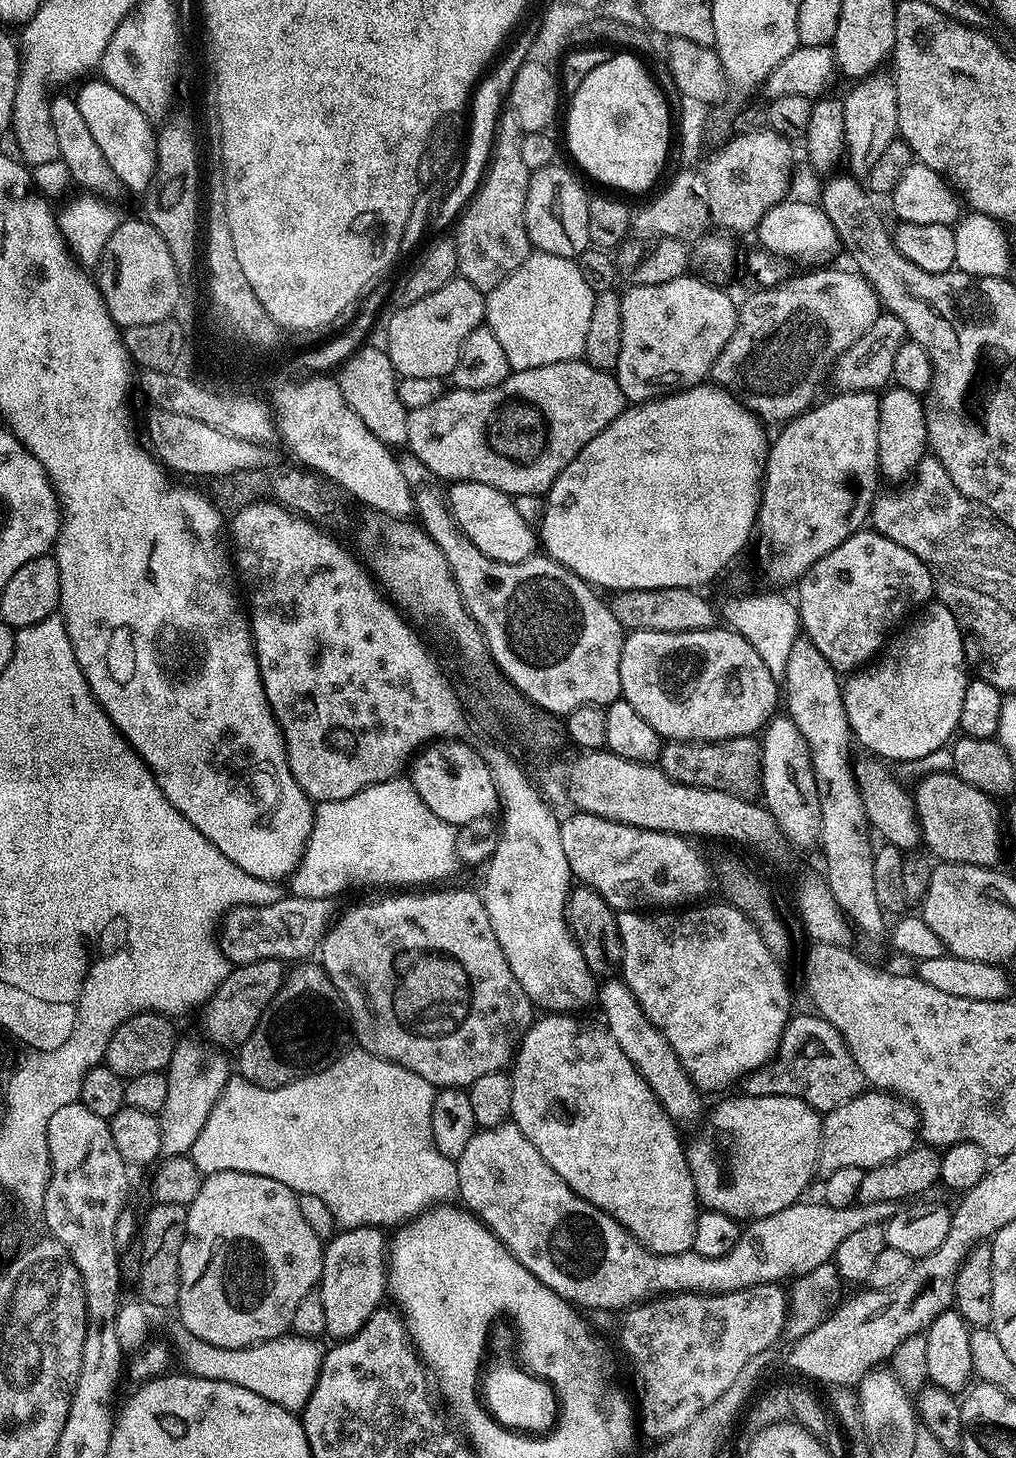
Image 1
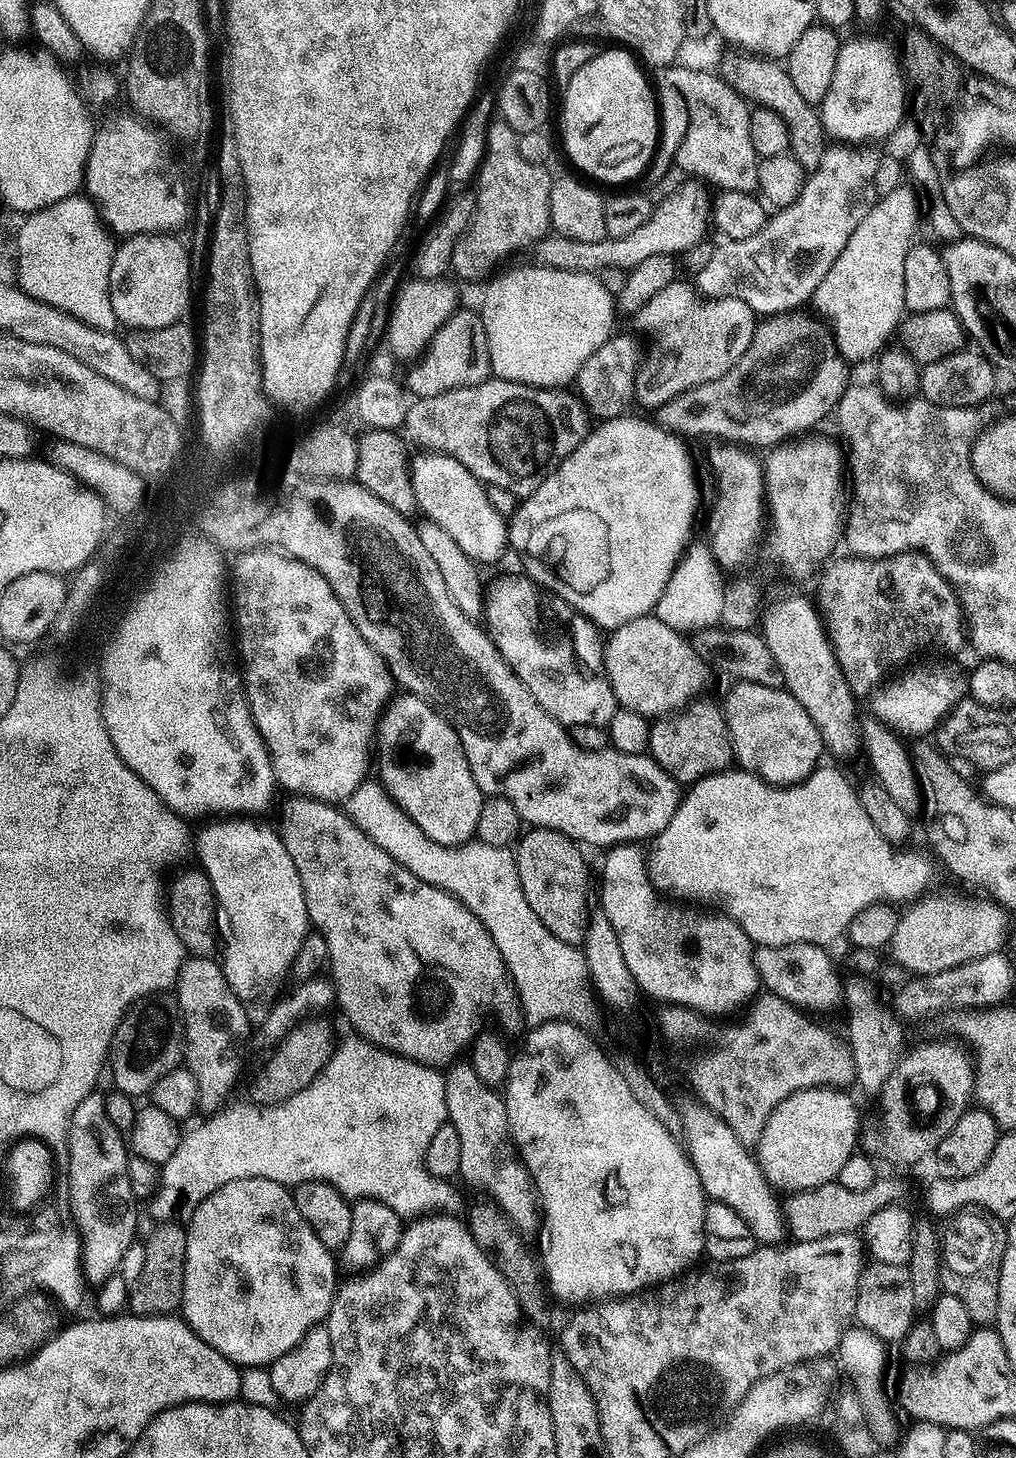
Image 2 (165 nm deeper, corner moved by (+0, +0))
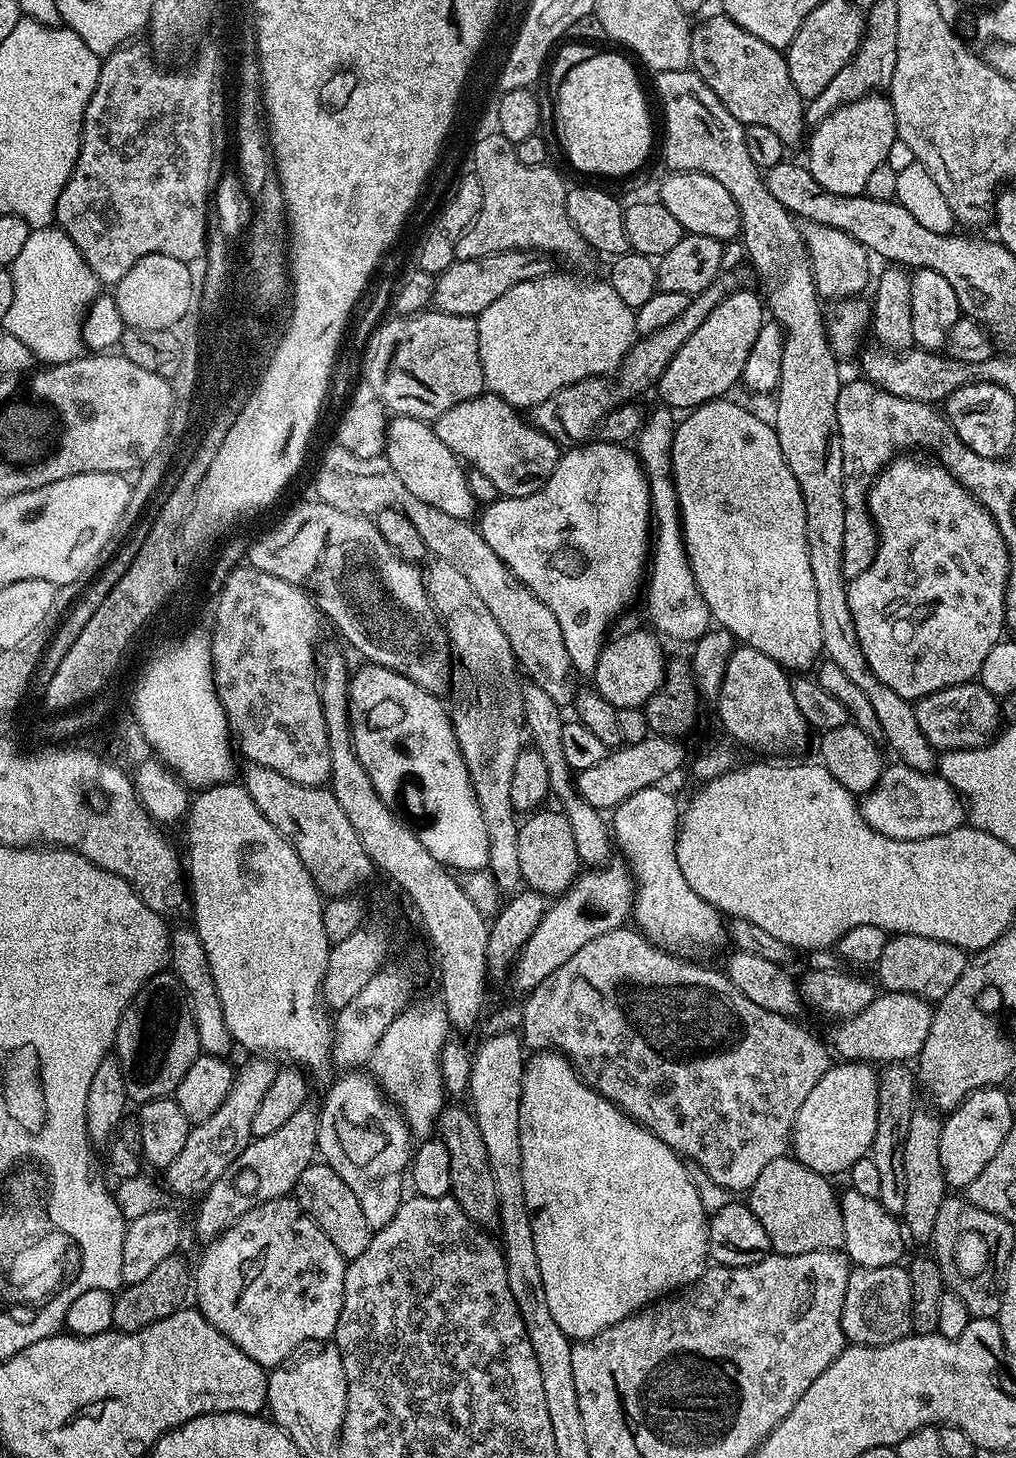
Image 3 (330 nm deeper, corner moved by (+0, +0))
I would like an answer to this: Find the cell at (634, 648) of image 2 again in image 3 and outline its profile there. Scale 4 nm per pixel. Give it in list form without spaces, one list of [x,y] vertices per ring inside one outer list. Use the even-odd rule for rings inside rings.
[[[651,631],[648,632],[628,632],[617,640],[609,639],[596,660],[595,691],[616,709],[643,708],[662,686],[666,655],[660,649],[661,641]]]

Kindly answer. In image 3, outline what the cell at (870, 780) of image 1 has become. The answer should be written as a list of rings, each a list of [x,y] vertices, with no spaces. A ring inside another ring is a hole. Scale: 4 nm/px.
[[[721,398],[711,400],[708,404],[701,404],[698,408],[693,408],[687,413],[685,420],[681,419],[676,425],[676,433],[674,434],[674,446],[672,447],[672,477],[676,483],[678,490],[678,502],[680,503],[680,520],[684,523],[684,545],[686,546],[686,554],[690,562],[690,570],[694,570],[694,582],[698,582],[698,590],[702,594],[702,598],[708,607],[709,617],[719,627],[730,630],[730,634],[741,645],[749,648],[756,648],[762,654],[766,654],[771,660],[777,660],[781,668],[785,670],[808,670],[812,663],[815,665],[821,659],[824,647],[822,646],[822,626],[818,626],[818,594],[814,591],[814,573],[810,571],[810,554],[806,546],[806,506],[802,502],[802,490],[798,486],[798,482],[794,478],[794,474],[790,470],[790,466],[786,462],[786,458],[782,454],[782,446],[778,442],[778,434],[775,427],[771,423],[768,424],[760,416],[755,416],[748,408],[743,408],[740,404],[735,404],[732,398]]]

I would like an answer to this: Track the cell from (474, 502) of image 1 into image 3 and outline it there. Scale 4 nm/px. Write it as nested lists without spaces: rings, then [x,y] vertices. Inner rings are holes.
[[[393,415],[388,421],[383,455],[387,456],[390,466],[394,466],[394,474],[402,478],[402,486],[406,486],[414,498],[422,498],[422,502],[438,506],[438,510],[450,514],[450,518],[471,521],[477,515],[478,505],[470,494],[465,465],[448,449],[446,442],[438,438],[431,423],[413,416]]]

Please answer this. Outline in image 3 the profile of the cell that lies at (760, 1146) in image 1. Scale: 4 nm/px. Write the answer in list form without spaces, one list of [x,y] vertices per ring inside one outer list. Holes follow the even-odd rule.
[[[836,1062],[806,1094],[792,1127],[790,1148],[795,1159],[819,1176],[836,1178],[871,1153],[874,1130],[878,1130],[877,1069],[868,1062]]]

